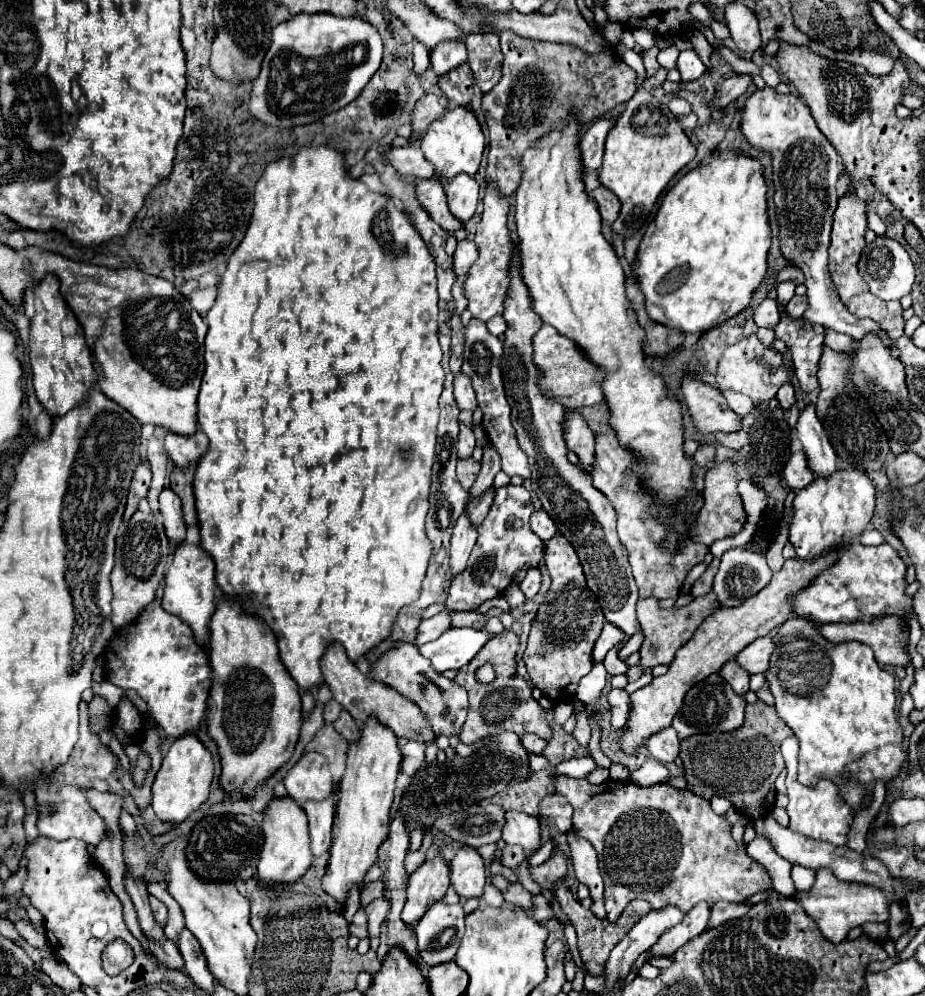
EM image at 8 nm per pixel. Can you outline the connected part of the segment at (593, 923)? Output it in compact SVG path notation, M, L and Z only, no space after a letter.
M561 879L557 881L557 887L555 887L555 901L559 901L561 911L567 915L567 921L575 927L575 931L577 931L577 947L579 947L581 961L583 961L587 973L593 975L593 977L597 977L597 975L603 973L603 967L605 967L605 961L607 961L611 949L633 929L633 925L635 925L641 917L645 917L645 915L651 911L651 905L649 905L647 901L635 899L635 901L631 901L631 903L625 907L625 911L621 913L621 917L619 917L615 923L611 923L611 921L607 921L607 919L599 919L599 917L595 917L591 911L587 911L587 909L571 895L571 891L563 885Z

